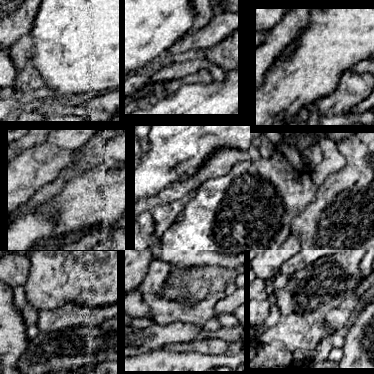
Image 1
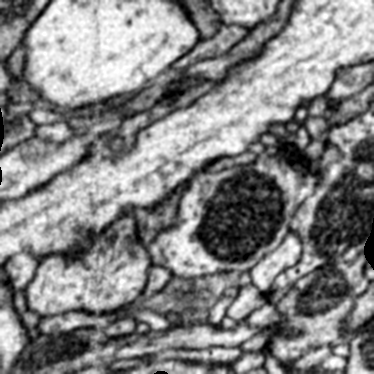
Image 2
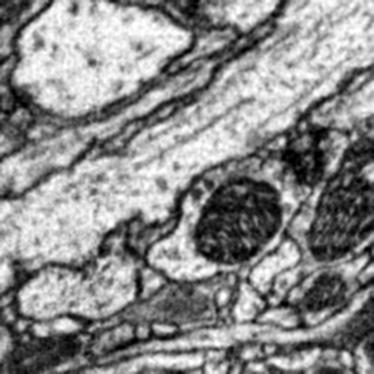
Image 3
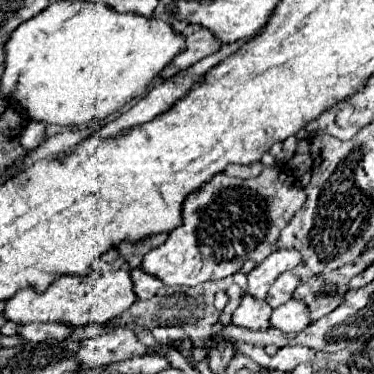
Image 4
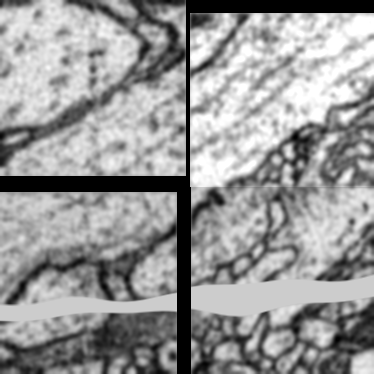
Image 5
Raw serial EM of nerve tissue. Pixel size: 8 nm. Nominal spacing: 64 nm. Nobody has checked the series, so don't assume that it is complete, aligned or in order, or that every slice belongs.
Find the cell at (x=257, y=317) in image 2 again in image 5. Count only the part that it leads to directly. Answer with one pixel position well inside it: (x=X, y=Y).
(x=324, y=336)

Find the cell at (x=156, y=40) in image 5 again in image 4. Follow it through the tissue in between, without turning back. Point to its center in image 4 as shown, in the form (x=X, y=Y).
(x=199, y=44)

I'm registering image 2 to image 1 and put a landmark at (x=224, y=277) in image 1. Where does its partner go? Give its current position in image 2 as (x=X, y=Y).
(x=230, y=281)

